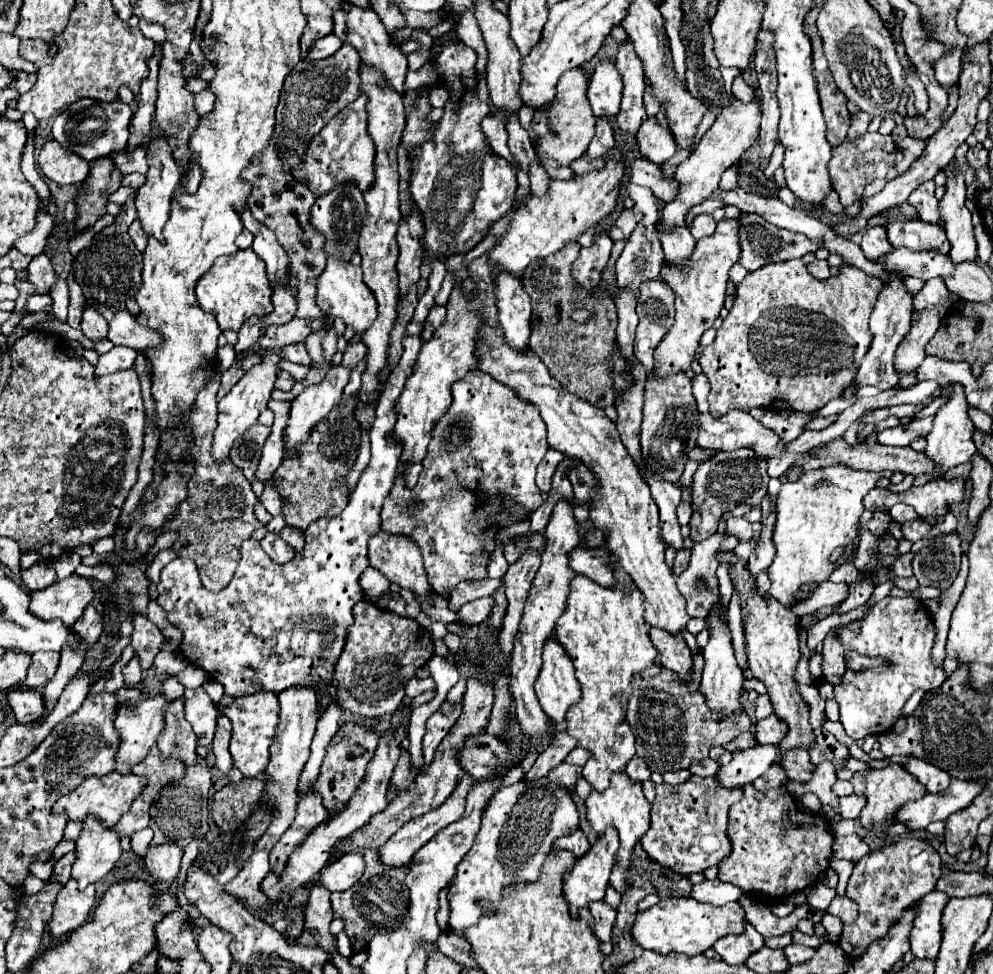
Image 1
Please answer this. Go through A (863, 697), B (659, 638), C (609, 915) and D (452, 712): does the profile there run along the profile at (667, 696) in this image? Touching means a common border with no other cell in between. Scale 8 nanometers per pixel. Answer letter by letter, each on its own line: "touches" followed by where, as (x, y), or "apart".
A: apart
B: touches (675, 673)
C: apart
D: apart

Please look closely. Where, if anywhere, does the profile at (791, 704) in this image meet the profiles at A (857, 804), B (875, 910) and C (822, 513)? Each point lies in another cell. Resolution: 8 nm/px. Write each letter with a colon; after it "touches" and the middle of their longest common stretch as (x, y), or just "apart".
A: apart
B: apart
C: touches (778, 601)

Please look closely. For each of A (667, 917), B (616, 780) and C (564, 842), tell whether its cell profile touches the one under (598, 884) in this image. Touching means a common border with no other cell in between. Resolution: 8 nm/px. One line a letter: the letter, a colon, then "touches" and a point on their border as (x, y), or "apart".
A: apart
B: touches (615, 851)
C: touches (585, 853)

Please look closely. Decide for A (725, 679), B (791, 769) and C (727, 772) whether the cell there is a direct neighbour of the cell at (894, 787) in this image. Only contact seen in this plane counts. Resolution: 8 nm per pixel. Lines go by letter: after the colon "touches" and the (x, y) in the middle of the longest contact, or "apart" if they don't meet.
A: apart
B: apart
C: apart

